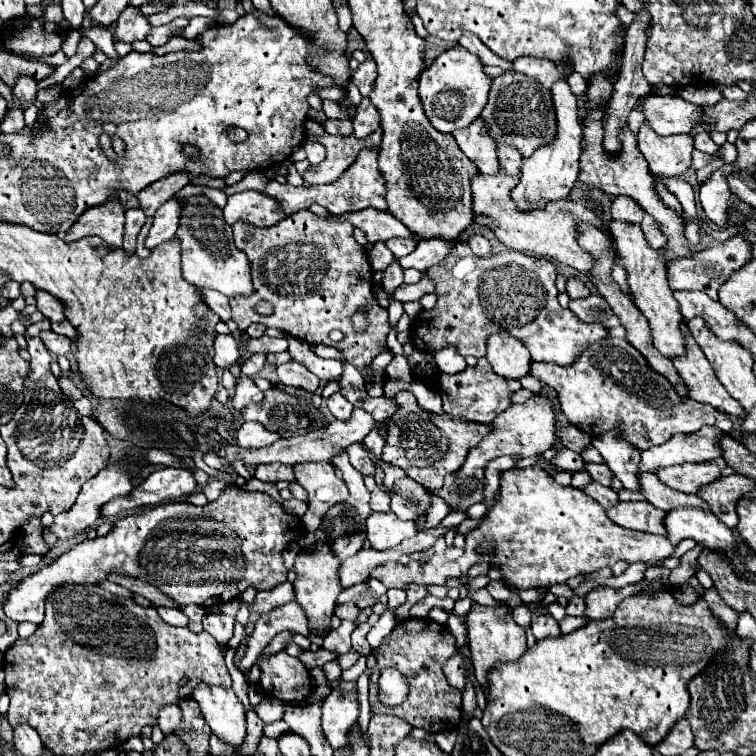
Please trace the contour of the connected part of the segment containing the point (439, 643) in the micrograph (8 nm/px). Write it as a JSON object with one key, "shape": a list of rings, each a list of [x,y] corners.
{"shape":[[[409,617],[397,623],[395,629],[375,649],[377,665],[373,669],[379,671],[381,667],[397,667],[409,679],[411,693],[401,707],[393,709],[385,707],[385,713],[397,715],[409,721],[413,727],[421,727],[429,733],[455,729],[461,721],[461,693],[453,689],[443,675],[443,663],[453,655],[453,651],[455,651],[455,637],[447,627],[427,617],[425,619]]]}

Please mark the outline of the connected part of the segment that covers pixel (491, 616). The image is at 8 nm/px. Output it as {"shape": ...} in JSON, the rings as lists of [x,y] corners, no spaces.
{"shape":[[[471,605],[471,611],[467,613],[467,631],[469,631],[469,651],[475,665],[475,675],[487,693],[487,671],[489,665],[497,661],[513,661],[521,657],[521,651],[527,649],[525,643],[525,629],[517,625],[511,617],[511,607],[485,607],[485,605]]]}

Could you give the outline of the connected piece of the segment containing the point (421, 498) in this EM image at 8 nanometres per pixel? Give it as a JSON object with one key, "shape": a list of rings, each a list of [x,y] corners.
{"shape":[[[405,477],[397,479],[393,487],[385,487],[391,493],[391,511],[403,521],[417,521],[427,515],[431,507],[431,493],[417,481]]]}

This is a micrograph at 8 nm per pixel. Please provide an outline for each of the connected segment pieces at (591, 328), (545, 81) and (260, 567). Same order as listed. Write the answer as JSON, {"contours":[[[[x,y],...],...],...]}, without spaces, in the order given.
{"contours":[[[[457,243],[443,261],[429,267],[427,277],[435,283],[435,293],[439,299],[431,311],[421,311],[411,323],[411,343],[419,351],[435,353],[451,345],[463,357],[473,355],[481,359],[485,355],[485,339],[493,333],[507,331],[509,335],[517,337],[521,343],[527,345],[533,361],[569,365],[573,363],[573,357],[577,357],[589,343],[595,343],[597,339],[603,339],[607,335],[607,329],[603,325],[581,323],[579,319],[573,319],[569,309],[563,309],[559,305],[555,289],[557,271],[555,265],[547,259],[533,259],[517,251],[503,251],[491,257],[477,257],[471,253],[467,243]]],[[[525,55],[525,57],[519,57],[513,61],[513,69],[515,71],[521,71],[533,79],[537,79],[543,87],[551,87],[555,81],[557,81],[557,67],[553,61],[549,59],[537,59],[537,57],[531,57],[531,55]]],[[[227,485],[219,499],[211,501],[205,507],[197,507],[187,501],[171,501],[151,511],[119,519],[109,535],[91,541],[87,539],[75,545],[71,551],[63,553],[51,565],[39,569],[29,577],[23,577],[19,585],[9,591],[3,603],[3,611],[9,619],[17,623],[31,621],[39,625],[43,621],[45,595],[49,595],[53,587],[59,587],[59,583],[99,583],[101,579],[107,579],[109,571],[143,579],[161,589],[165,595],[173,597],[179,605],[195,603],[201,607],[221,607],[223,603],[241,595],[249,585],[259,591],[265,591],[275,587],[277,583],[285,583],[287,569],[283,565],[281,551],[299,537],[299,531],[303,531],[301,519],[285,513],[285,509],[269,495],[251,493],[235,485]]]]}

